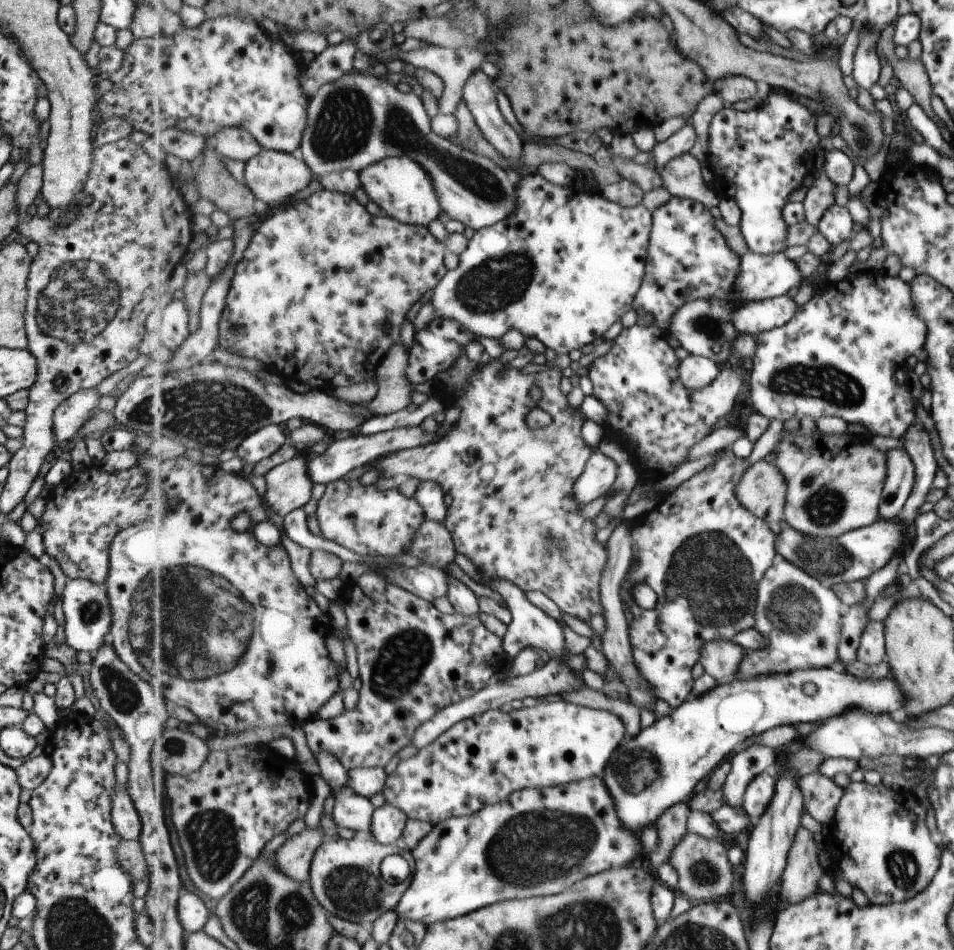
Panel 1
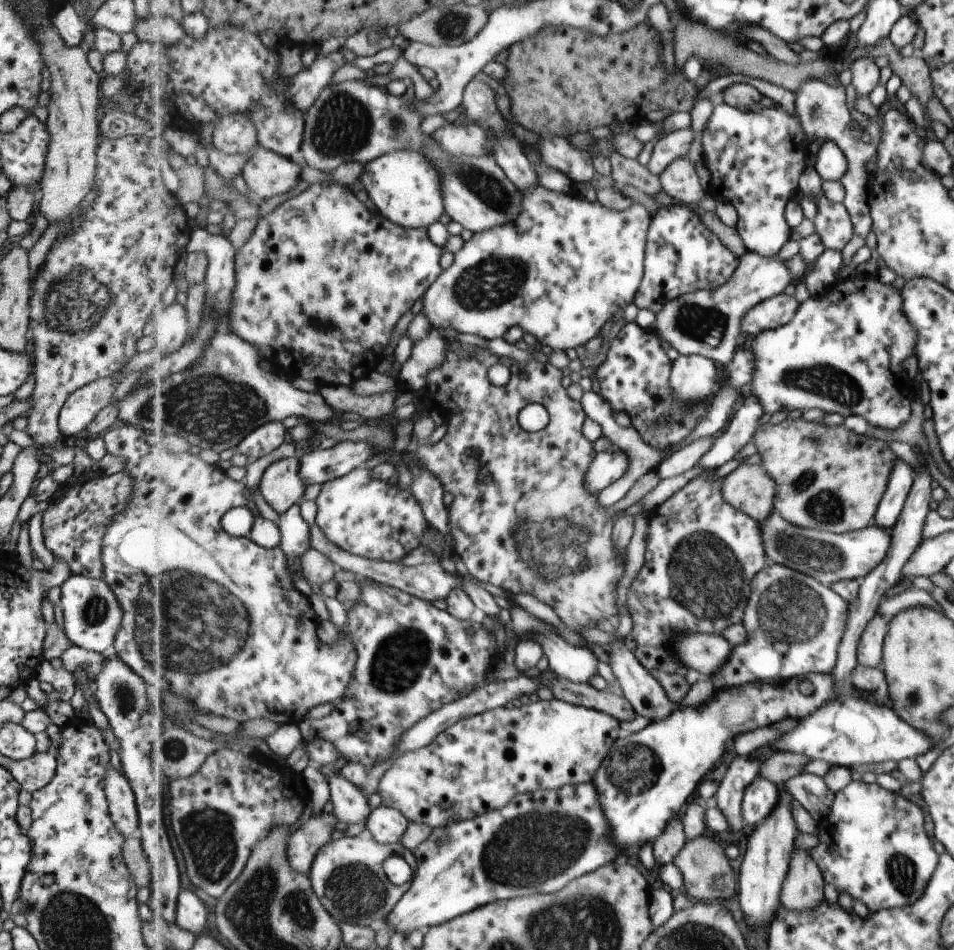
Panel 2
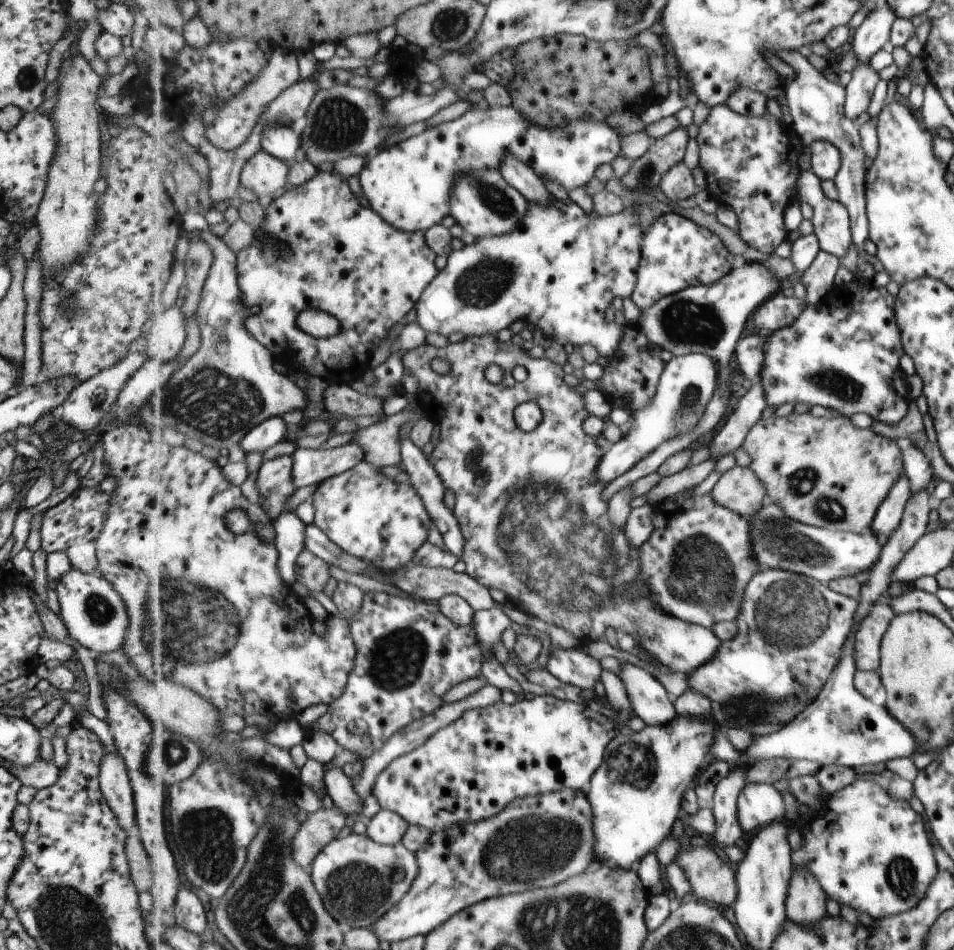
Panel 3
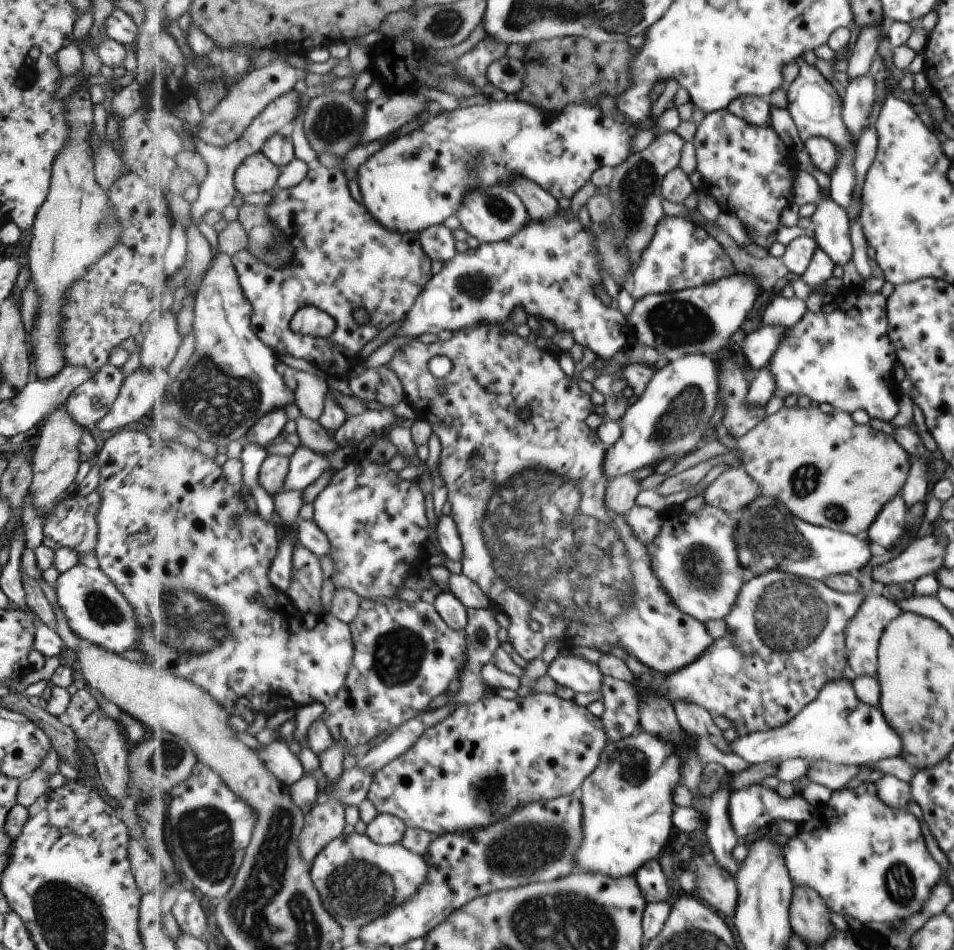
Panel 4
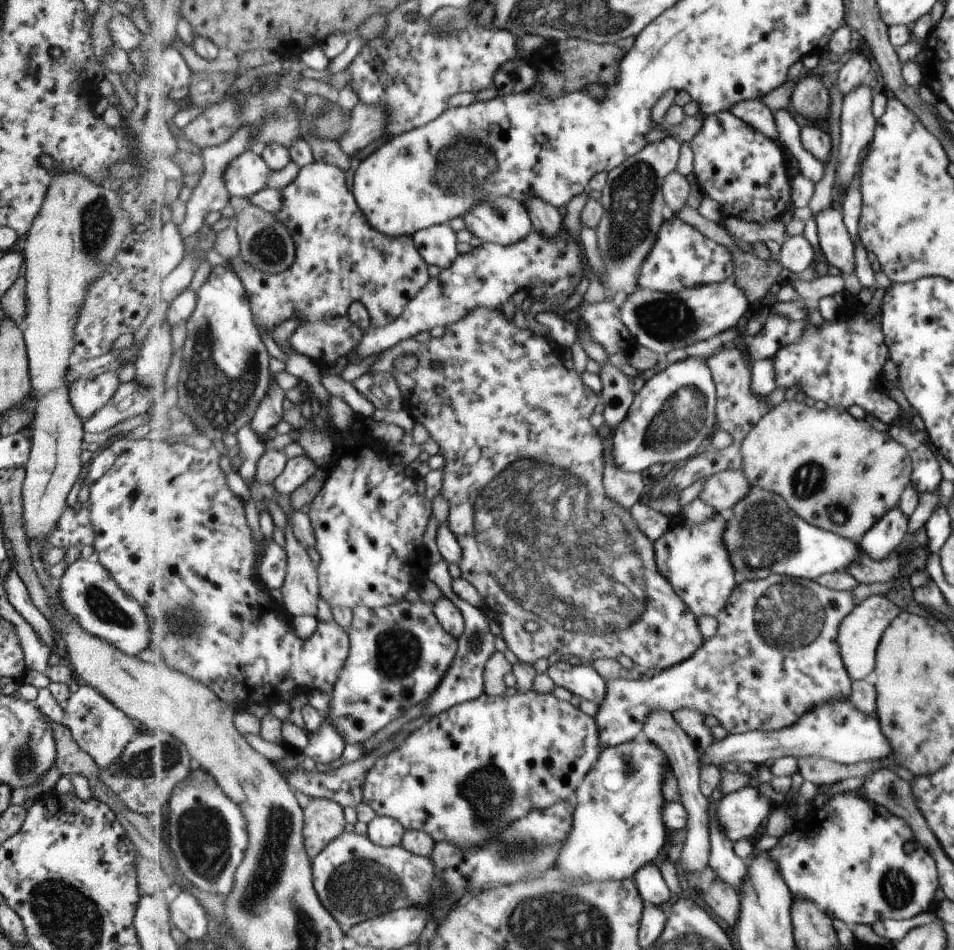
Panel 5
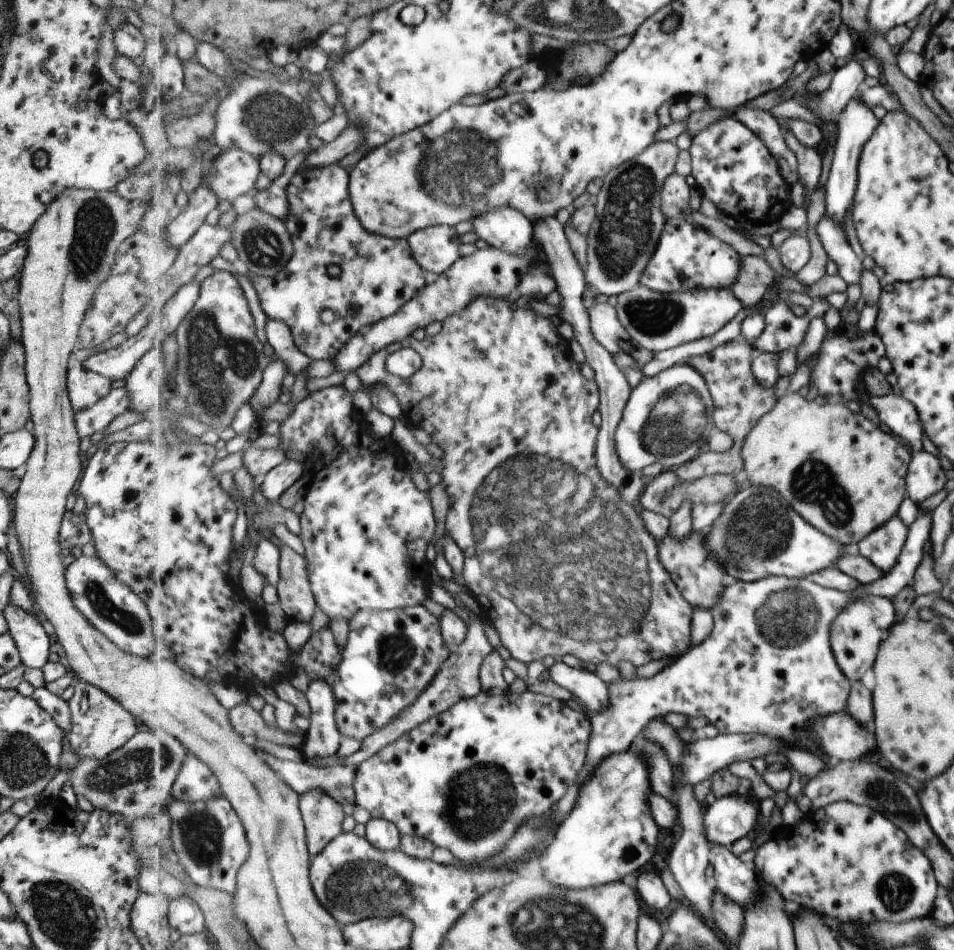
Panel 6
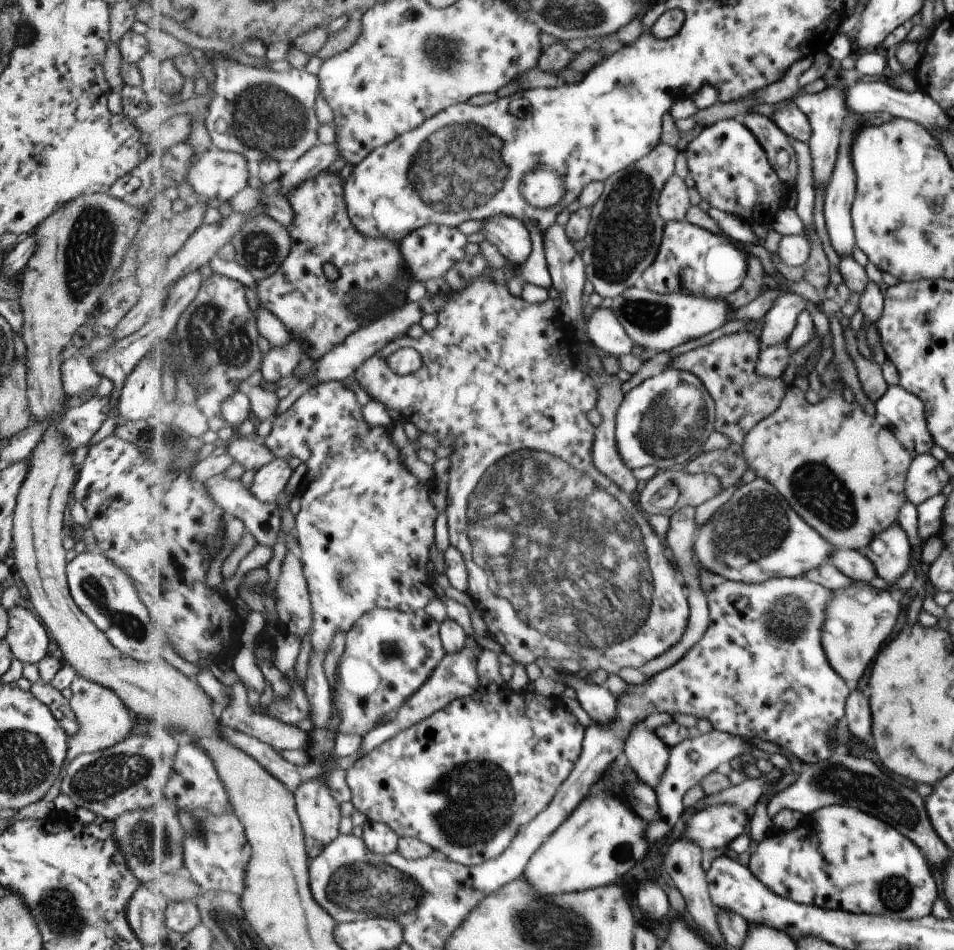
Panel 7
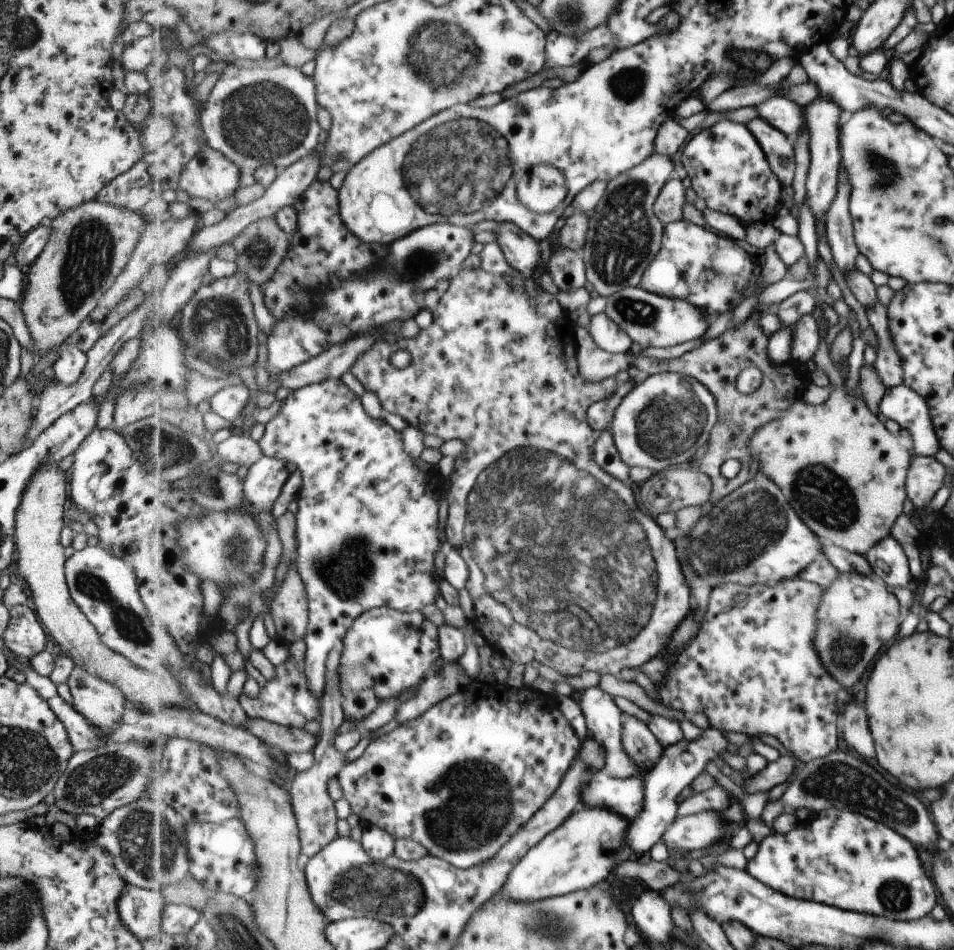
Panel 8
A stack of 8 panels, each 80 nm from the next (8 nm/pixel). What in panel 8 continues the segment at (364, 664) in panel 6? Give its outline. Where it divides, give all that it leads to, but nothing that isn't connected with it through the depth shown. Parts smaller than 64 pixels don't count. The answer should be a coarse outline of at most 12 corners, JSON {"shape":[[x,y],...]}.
{"shape":[[368,610],[343,643],[346,718],[417,688],[442,658],[421,611]]}

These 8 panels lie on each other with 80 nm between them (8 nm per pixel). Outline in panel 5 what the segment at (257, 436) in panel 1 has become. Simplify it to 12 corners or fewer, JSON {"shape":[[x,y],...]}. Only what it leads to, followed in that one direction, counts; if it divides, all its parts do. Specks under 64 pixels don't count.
{"shape":[[274,374],[250,425],[259,438],[274,435],[283,420],[286,391]]}

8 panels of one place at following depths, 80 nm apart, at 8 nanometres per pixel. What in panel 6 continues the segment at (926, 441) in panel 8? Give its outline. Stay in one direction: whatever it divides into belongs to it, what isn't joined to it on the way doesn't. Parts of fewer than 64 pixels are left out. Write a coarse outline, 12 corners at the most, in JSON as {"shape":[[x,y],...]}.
{"shape":[[896,391],[868,397],[880,423],[923,450],[915,406]]}

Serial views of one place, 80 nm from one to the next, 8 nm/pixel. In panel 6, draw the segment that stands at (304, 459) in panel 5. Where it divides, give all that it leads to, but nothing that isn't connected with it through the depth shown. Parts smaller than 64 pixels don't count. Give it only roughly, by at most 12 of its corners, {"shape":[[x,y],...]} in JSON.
{"shape":[[287,458],[260,486],[276,502],[305,472],[303,462]]}

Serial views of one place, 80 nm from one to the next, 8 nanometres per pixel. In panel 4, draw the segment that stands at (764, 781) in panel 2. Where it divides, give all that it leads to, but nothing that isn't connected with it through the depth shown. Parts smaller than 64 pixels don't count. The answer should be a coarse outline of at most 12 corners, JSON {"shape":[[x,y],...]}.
{"shape":[[757,783],[730,798],[730,817],[739,838],[776,820],[797,824],[815,807],[801,794],[783,798]]}

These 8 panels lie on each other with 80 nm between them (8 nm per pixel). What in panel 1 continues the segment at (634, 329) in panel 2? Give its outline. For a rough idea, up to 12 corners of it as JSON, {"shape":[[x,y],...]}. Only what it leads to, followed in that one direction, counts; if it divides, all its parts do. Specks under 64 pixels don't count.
{"shape":[[659,325],[589,366],[604,440],[659,482],[735,410],[743,363],[691,390]]}

